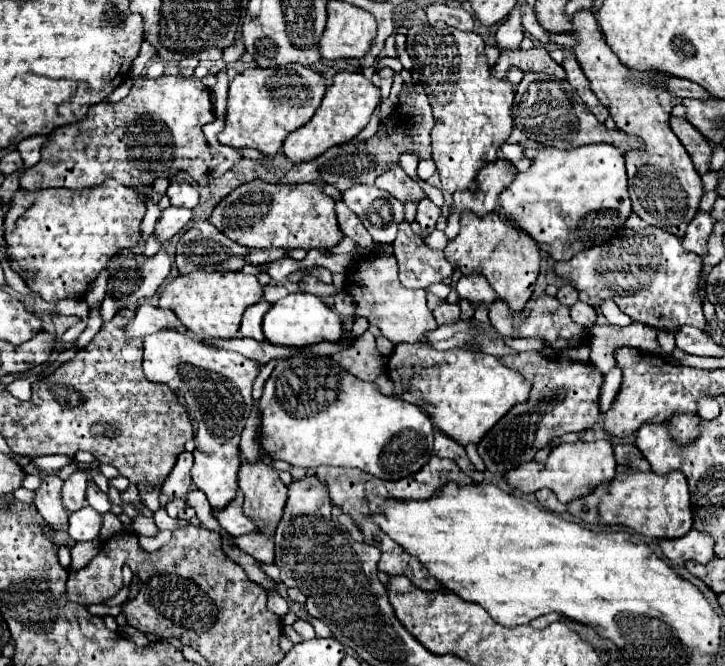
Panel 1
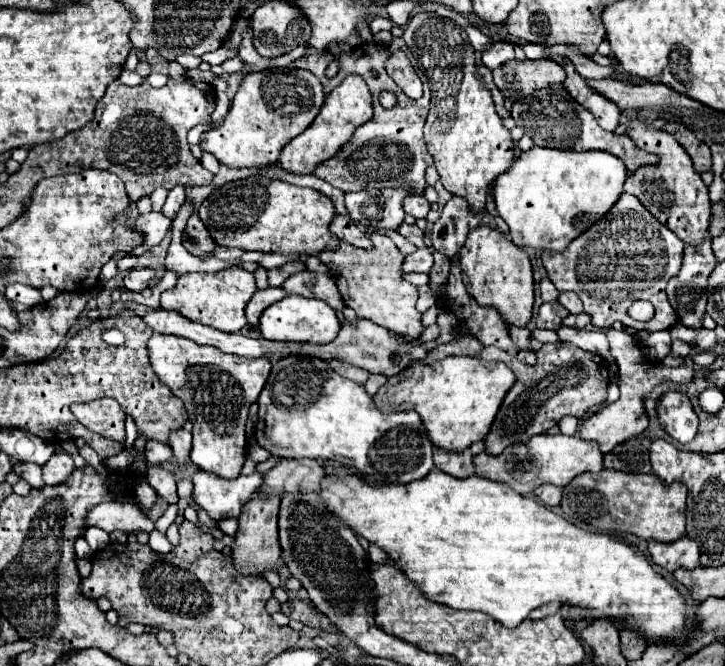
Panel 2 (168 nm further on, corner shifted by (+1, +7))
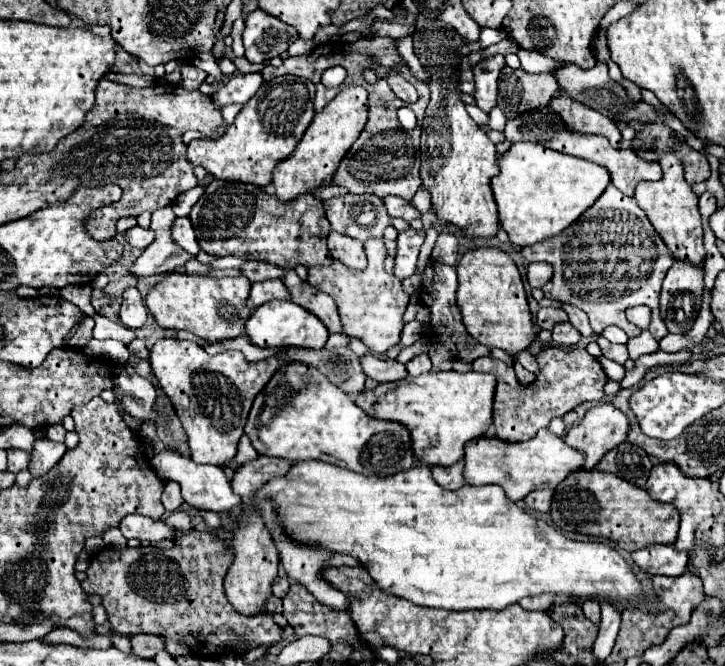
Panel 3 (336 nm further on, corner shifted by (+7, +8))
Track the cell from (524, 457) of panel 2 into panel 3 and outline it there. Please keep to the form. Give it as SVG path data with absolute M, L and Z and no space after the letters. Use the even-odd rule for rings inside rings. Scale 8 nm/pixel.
M548 428L540 430L528 442L506 444L498 438L476 438L468 442L464 454L464 480L474 486L500 484L512 502L524 500L532 490L556 488L570 472L580 470L584 464L584 452L568 448L568 444L552 434Z

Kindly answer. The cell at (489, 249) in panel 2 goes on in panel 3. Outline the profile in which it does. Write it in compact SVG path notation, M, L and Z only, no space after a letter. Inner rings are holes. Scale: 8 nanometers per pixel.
M474 248L462 254L458 266L458 306L462 312L462 322L470 336L480 344L502 348L508 354L516 354L528 348L534 338L532 316L528 310L528 300L520 272L508 252L500 248Z

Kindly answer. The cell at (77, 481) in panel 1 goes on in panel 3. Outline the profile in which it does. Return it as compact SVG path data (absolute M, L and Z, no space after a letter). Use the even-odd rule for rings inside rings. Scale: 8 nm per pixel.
M38 438L34 444L34 452L30 456L30 466L28 466L30 474L34 478L44 476L48 470L52 470L60 462L64 452L66 452L64 444L58 444L46 438Z

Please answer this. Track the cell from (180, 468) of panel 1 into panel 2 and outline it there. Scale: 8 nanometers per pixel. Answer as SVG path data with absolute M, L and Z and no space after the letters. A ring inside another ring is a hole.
M182 427L182 429L176 429L176 431L172 431L172 433L170 433L168 443L170 443L170 447L172 447L172 451L174 451L176 459L178 459L176 463L182 467L182 465L184 465L184 461L186 461L186 457L188 457L188 453L190 453L192 433L190 433L190 431L186 431L184 427Z

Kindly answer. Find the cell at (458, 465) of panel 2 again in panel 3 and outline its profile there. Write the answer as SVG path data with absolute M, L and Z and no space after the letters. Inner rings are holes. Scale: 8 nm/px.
M458 460L452 466L432 466L432 478L446 490L456 490L464 484L464 460Z

